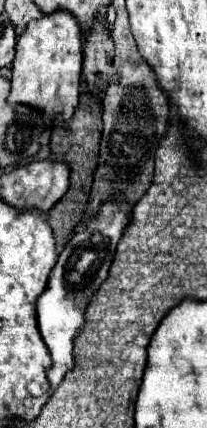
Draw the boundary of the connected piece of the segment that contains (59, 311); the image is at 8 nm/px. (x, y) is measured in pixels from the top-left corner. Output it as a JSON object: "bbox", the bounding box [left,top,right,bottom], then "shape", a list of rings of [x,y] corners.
{"bbox":[37,199,131,389],"shape":[[[123,199],[103,201],[99,207],[99,213],[83,229],[77,229],[71,241],[59,253],[59,261],[51,271],[47,289],[37,299],[39,331],[53,359],[53,365],[47,371],[51,389],[55,389],[65,377],[65,373],[73,367],[73,339],[85,323],[83,315],[85,315],[87,303],[91,301],[91,295],[95,295],[95,291],[107,279],[107,271],[113,263],[117,243],[125,235],[129,223],[131,223],[131,209]]]}

